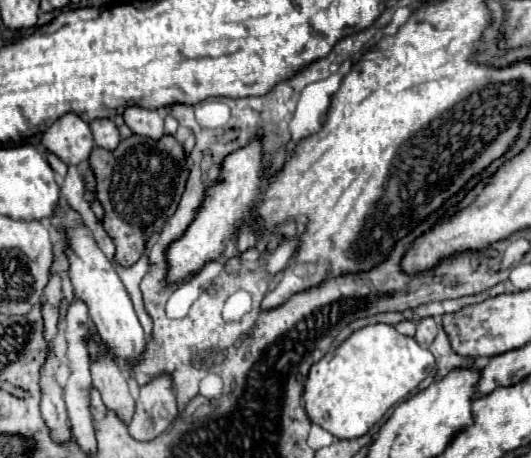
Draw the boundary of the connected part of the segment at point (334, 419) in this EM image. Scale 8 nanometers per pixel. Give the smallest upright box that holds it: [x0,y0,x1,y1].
[304,323,434,439]

